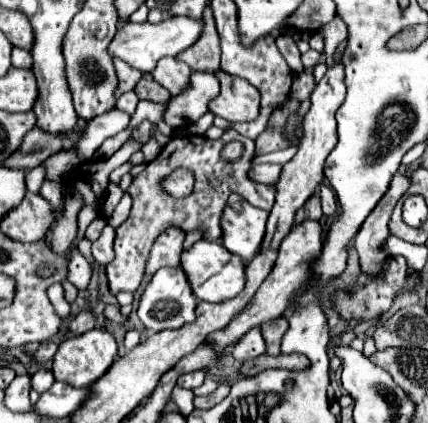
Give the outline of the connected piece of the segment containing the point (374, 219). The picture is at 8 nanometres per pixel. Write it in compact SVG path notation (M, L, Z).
M397 173L393 177L393 183L389 185L389 191L381 197L377 207L369 213L369 217L361 225L359 233L355 235L359 265L367 275L379 275L381 267L385 265L385 255L381 251L381 245L389 237L387 223L393 213L393 207L403 197L403 193L409 189L409 185L411 185L411 179Z

